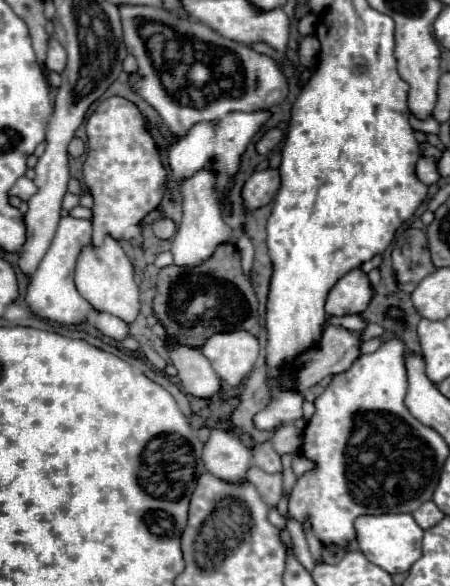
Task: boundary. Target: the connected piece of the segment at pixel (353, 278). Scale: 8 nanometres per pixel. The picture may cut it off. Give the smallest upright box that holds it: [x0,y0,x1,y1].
[325,269,373,317]

